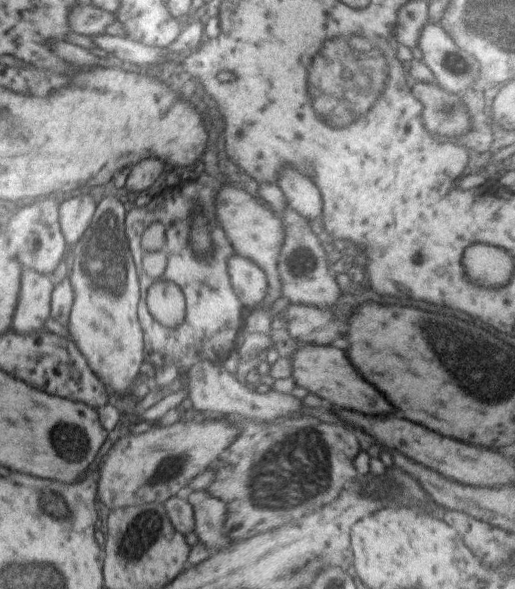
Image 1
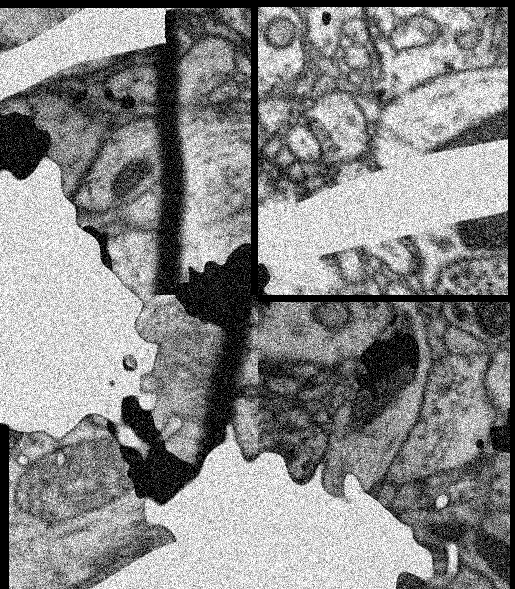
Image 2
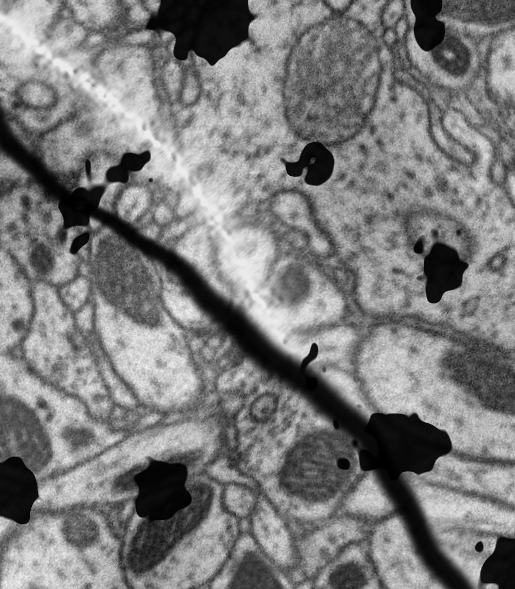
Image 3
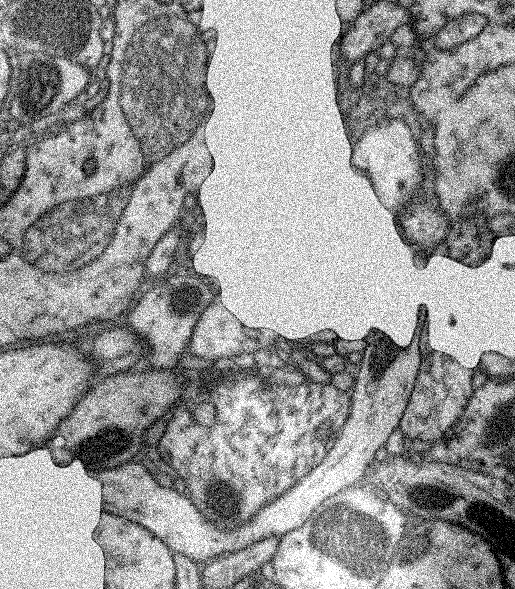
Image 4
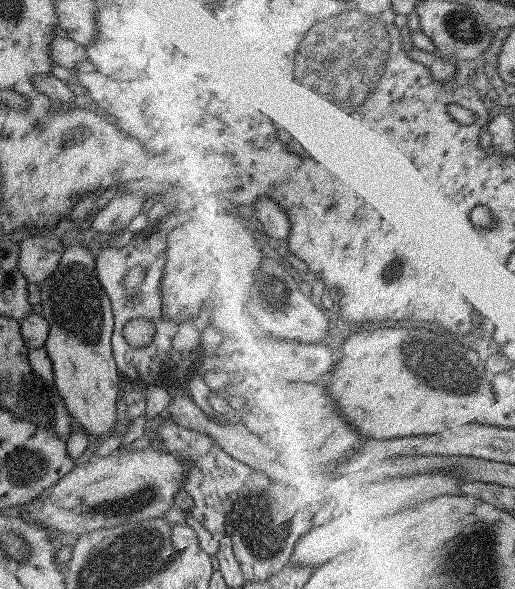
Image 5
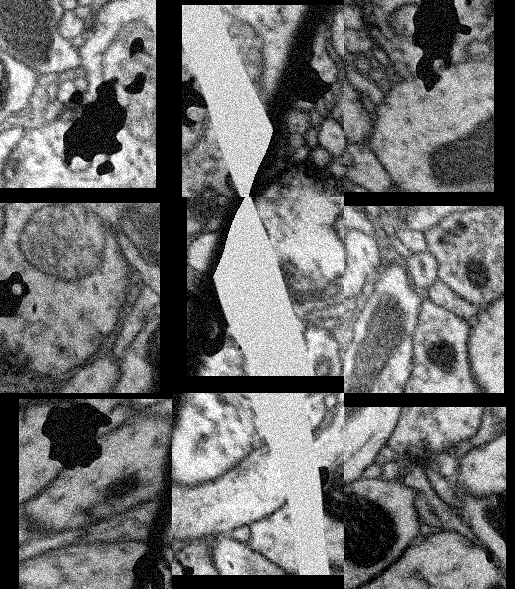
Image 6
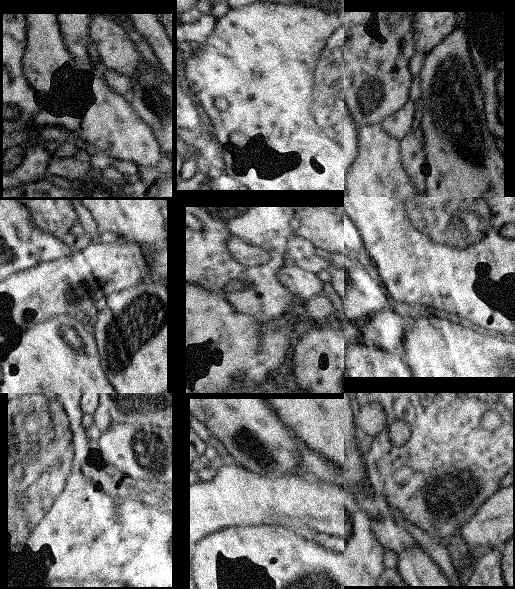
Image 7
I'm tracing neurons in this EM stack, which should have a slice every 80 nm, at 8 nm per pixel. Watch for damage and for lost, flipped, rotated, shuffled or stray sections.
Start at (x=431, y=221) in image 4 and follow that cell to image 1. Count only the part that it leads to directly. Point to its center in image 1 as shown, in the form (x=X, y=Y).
(x=74, y=216)

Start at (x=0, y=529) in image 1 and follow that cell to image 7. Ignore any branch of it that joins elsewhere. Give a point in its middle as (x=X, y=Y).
(x=56, y=384)

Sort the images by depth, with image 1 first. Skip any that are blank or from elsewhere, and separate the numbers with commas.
1, 5, 3, 7, 4, 2, 6

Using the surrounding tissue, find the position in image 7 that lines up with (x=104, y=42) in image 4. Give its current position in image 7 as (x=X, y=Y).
(x=95, y=413)

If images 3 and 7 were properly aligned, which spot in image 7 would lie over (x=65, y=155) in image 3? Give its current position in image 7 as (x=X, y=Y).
(x=274, y=339)

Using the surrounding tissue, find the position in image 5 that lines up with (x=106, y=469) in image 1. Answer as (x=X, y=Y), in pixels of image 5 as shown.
(x=72, y=494)

